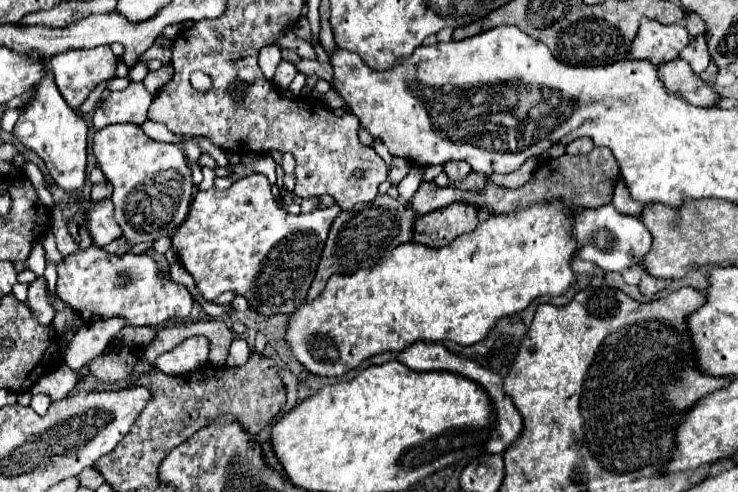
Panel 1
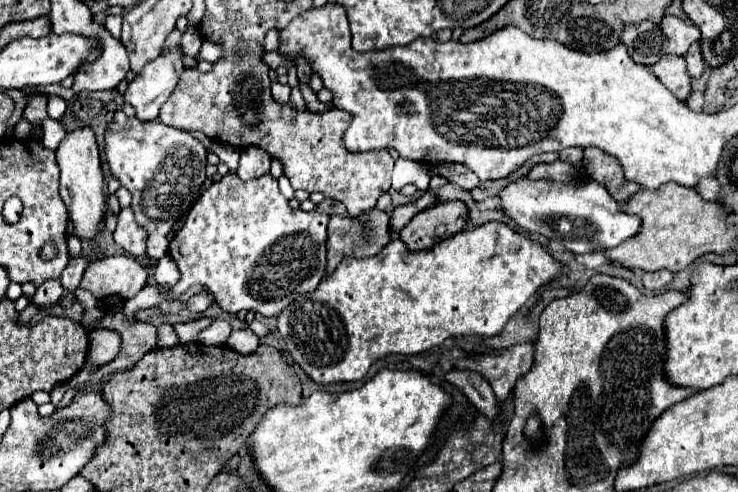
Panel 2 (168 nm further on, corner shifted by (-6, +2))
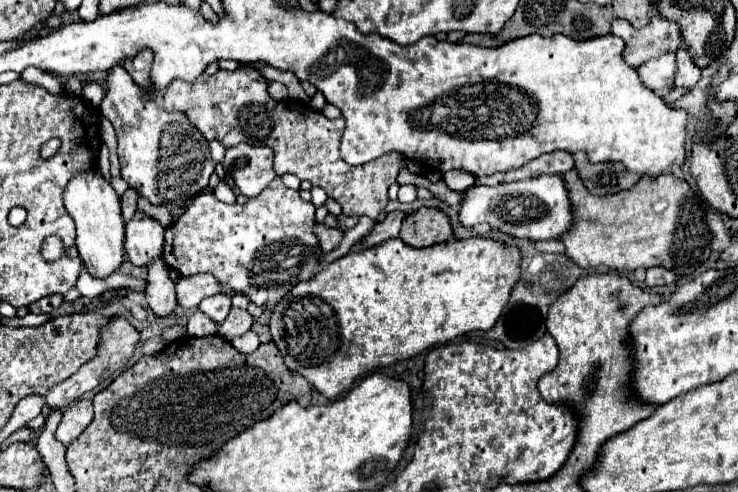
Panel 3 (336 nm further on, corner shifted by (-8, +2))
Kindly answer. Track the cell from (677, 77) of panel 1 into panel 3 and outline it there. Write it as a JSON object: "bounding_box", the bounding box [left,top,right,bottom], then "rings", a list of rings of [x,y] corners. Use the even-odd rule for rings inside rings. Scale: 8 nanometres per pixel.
{"bounding_box":[636,54,676,94],"rings":[[[664,54],[658,56],[642,66],[636,68],[640,80],[644,82],[646,88],[656,90],[658,94],[666,94],[674,88],[674,76],[676,76],[676,56],[674,54]]]}

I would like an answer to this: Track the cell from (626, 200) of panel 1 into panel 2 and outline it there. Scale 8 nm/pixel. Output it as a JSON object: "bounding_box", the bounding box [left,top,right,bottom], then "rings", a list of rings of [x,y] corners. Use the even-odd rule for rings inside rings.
{"bounding_box":[582,148,640,202],"rings":[[[584,148],[582,162],[586,164],[590,178],[602,184],[616,202],[626,202],[640,190],[640,184],[634,184],[624,178],[624,170],[618,160],[614,160],[600,148]]]}

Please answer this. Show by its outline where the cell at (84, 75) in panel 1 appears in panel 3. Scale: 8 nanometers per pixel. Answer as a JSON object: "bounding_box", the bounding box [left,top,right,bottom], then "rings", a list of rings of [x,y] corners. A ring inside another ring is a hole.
{"bounding_box":[100,64,214,206],"rings":[[[116,64],[108,70],[106,74],[106,96],[100,104],[102,116],[106,116],[118,136],[118,158],[120,158],[120,176],[144,198],[150,200],[150,204],[154,206],[182,206],[186,202],[190,202],[192,198],[196,198],[206,186],[208,186],[208,178],[214,172],[214,162],[210,158],[210,150],[208,150],[208,140],[204,140],[204,136],[190,124],[190,120],[182,114],[182,112],[164,112],[158,104],[150,102],[144,104],[142,98],[142,88],[138,84],[134,84],[132,76],[128,76],[128,72]]]}

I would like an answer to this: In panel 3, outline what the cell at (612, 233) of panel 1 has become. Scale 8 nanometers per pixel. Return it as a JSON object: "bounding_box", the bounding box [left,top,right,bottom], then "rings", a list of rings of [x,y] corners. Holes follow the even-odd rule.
{"bounding_box":[460,174,574,240],"rings":[[[542,174],[520,182],[492,186],[472,186],[466,190],[462,208],[460,208],[460,222],[464,226],[476,224],[490,224],[506,234],[516,238],[530,238],[530,240],[560,240],[568,228],[574,224],[574,208],[570,202],[570,194],[566,188],[566,180],[562,174]]]}

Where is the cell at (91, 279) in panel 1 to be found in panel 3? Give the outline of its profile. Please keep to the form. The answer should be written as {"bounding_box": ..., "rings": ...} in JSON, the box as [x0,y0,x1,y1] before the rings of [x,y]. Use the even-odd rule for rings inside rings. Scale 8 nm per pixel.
{"bounding_box":[198,294,230,324],"rings":[[[216,294],[216,296],[208,296],[200,302],[198,306],[208,318],[212,318],[216,324],[222,324],[230,312],[230,296],[226,294]]]}

